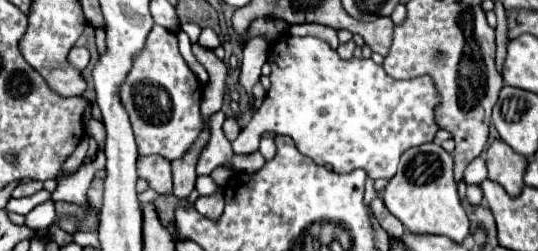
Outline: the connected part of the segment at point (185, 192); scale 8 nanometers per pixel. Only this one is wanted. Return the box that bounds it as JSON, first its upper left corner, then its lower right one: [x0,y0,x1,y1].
[171,131,207,201]

